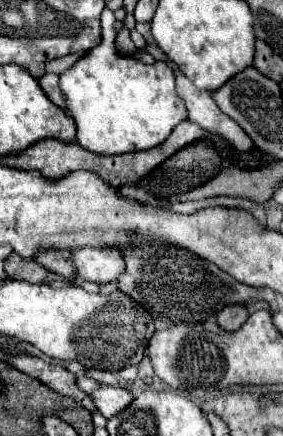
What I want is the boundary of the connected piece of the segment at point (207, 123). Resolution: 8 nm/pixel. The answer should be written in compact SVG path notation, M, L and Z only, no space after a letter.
M166 60L166 64L172 68L174 78L176 78L176 94L184 100L186 110L188 110L188 120L202 126L204 130L224 138L228 144L232 144L232 148L236 148L238 152L246 152L252 148L252 140L248 138L248 134L244 134L244 130L232 122L232 118L228 118L218 106L216 102L212 102L210 92L206 90L198 90L182 72L180 68L172 62Z

